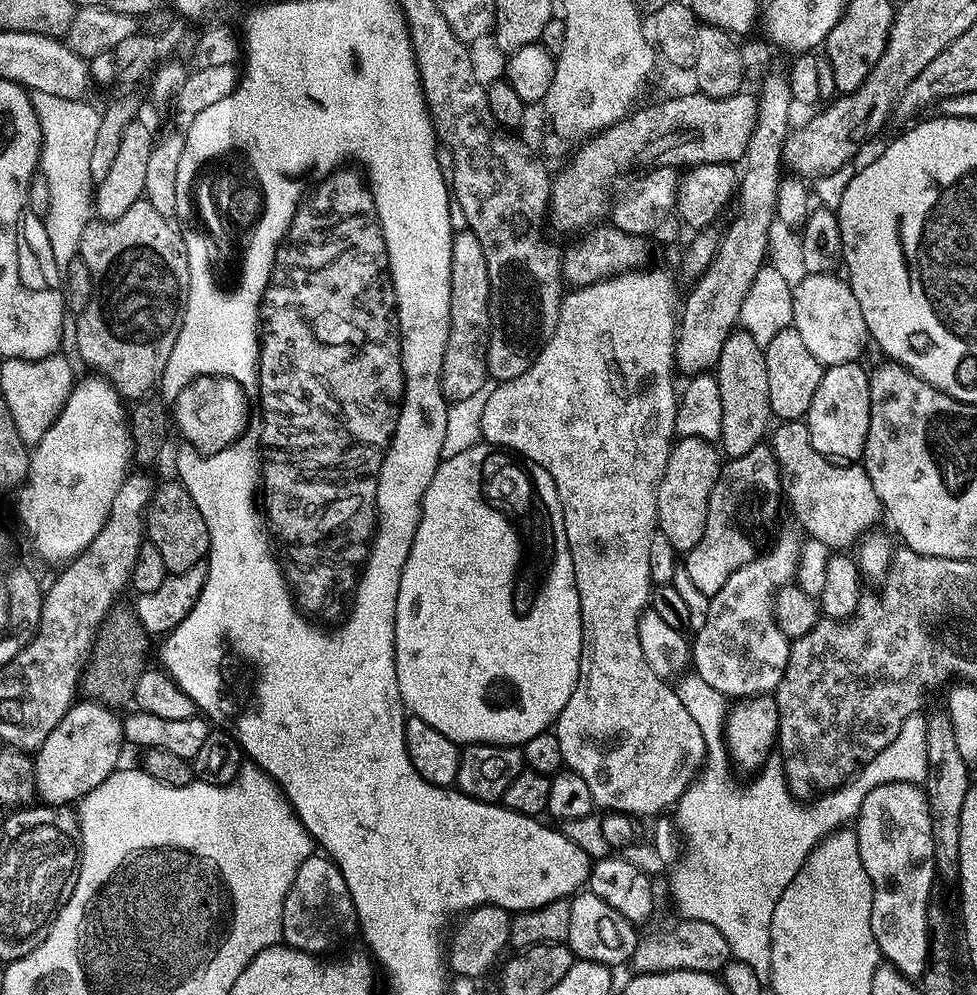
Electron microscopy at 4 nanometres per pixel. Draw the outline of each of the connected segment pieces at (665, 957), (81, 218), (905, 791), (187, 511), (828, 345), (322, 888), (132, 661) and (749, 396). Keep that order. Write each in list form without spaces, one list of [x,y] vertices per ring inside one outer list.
[[[684,920],[673,932],[660,932],[657,936],[648,936],[639,941],[632,955],[631,967],[641,972],[711,972],[723,973],[728,961],[733,959],[730,942],[722,938],[722,933],[710,922]]]
[[[33,92],[31,98],[42,130],[43,145],[40,148],[39,171],[50,186],[50,208],[43,218],[44,229],[46,238],[50,238],[50,251],[54,253],[54,262],[63,270],[70,266],[70,262],[78,259],[82,230],[94,216],[94,185],[90,176],[90,154],[93,153],[94,142],[97,141],[101,109],[91,108],[84,100],[57,98],[54,94]]]
[[[895,780],[893,784],[880,784],[866,798],[860,807],[860,813],[854,821],[854,831],[858,838],[858,850],[862,854],[862,866],[866,866],[866,874],[872,883],[872,913],[870,914],[870,926],[874,930],[874,938],[880,947],[880,955],[891,967],[895,968],[905,978],[918,978],[924,973],[928,964],[928,923],[926,922],[926,906],[930,898],[932,885],[937,883],[938,873],[936,871],[936,859],[934,858],[934,834],[930,822],[930,810],[928,809],[928,797],[923,787],[914,784],[904,784]]]
[[[173,482],[173,484],[161,483],[152,494],[152,502],[148,505],[146,513],[146,540],[162,554],[162,562],[166,564],[169,574],[185,572],[190,570],[190,566],[201,563],[207,557],[210,546],[210,534],[206,530],[206,518],[202,518],[202,510],[194,506],[194,498],[185,490],[183,484]]]
[[[804,274],[801,277],[792,289],[792,327],[802,334],[802,342],[806,342],[810,354],[814,354],[822,366],[857,363],[864,347],[870,344],[870,337],[866,318],[862,318],[862,306],[858,306],[858,298],[854,298],[854,290],[847,279],[840,277],[839,280],[836,274]]]
[[[313,854],[298,866],[298,874],[294,874],[294,882],[290,882],[290,890],[282,906],[282,940],[289,948],[296,948],[299,952],[325,954],[335,944],[355,937],[358,932],[354,902],[350,898],[350,890],[346,890],[346,880],[338,870],[334,861],[323,854]]]
[[[117,606],[108,613],[100,625],[100,633],[96,635],[96,643],[92,646],[92,658],[84,669],[82,692],[89,701],[104,704],[113,710],[120,710],[124,703],[131,701],[136,695],[136,683],[141,672],[145,671],[144,655],[148,652],[150,637],[136,621],[131,607]]]
[[[732,331],[730,338],[726,338],[726,346],[722,346],[722,354],[716,363],[714,375],[722,400],[719,447],[728,458],[750,454],[750,450],[754,450],[765,439],[770,428],[768,420],[772,416],[764,345],[754,342],[754,338],[746,331]]]

